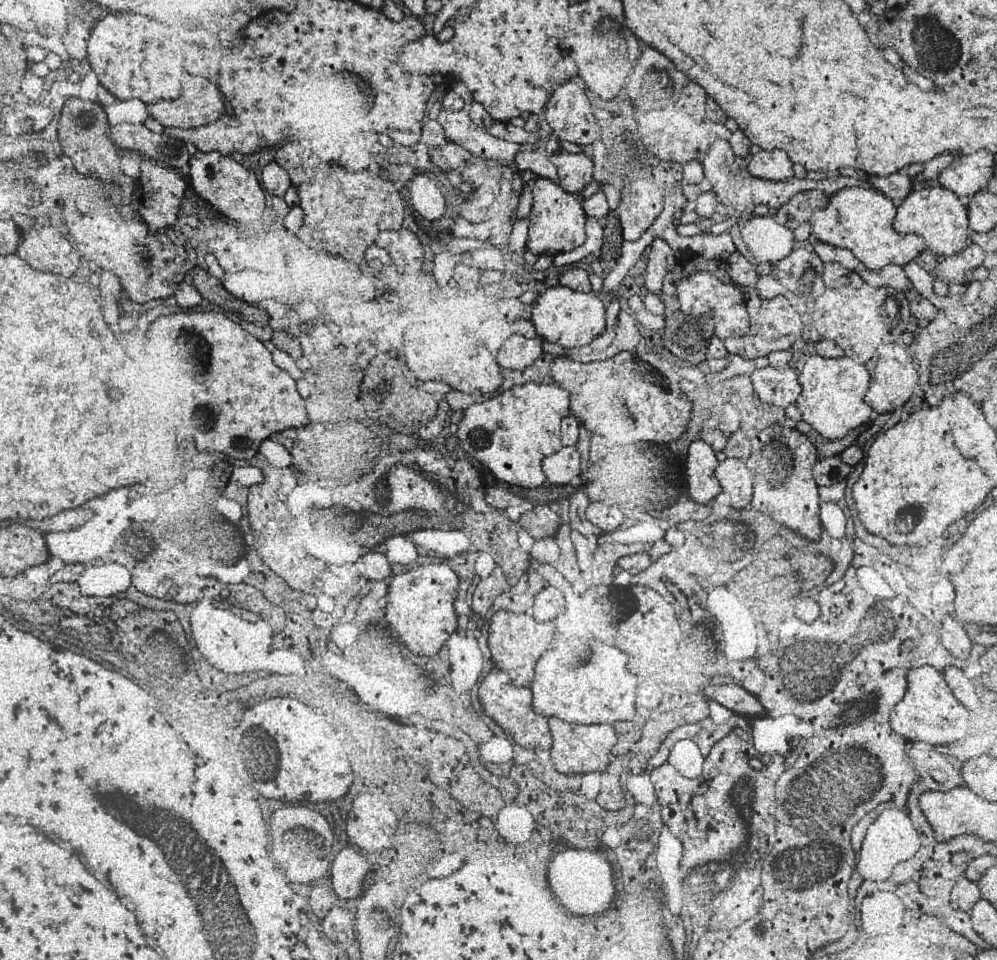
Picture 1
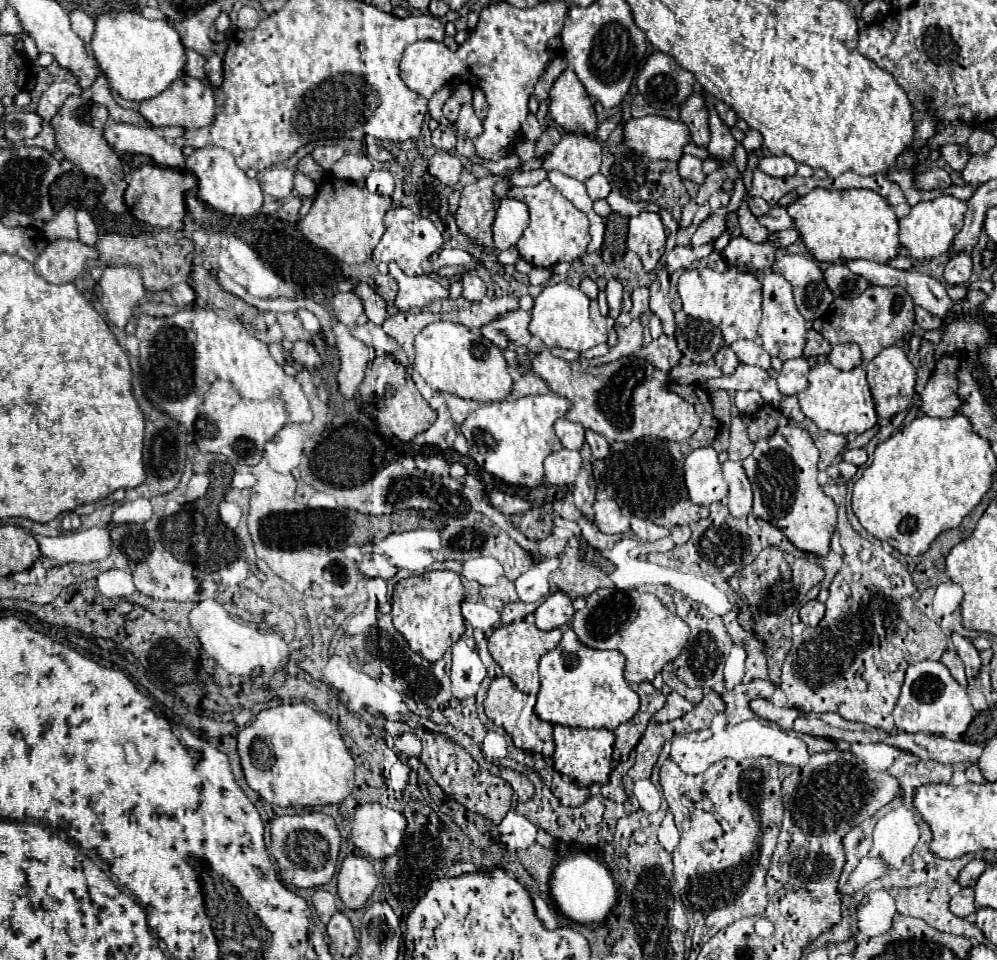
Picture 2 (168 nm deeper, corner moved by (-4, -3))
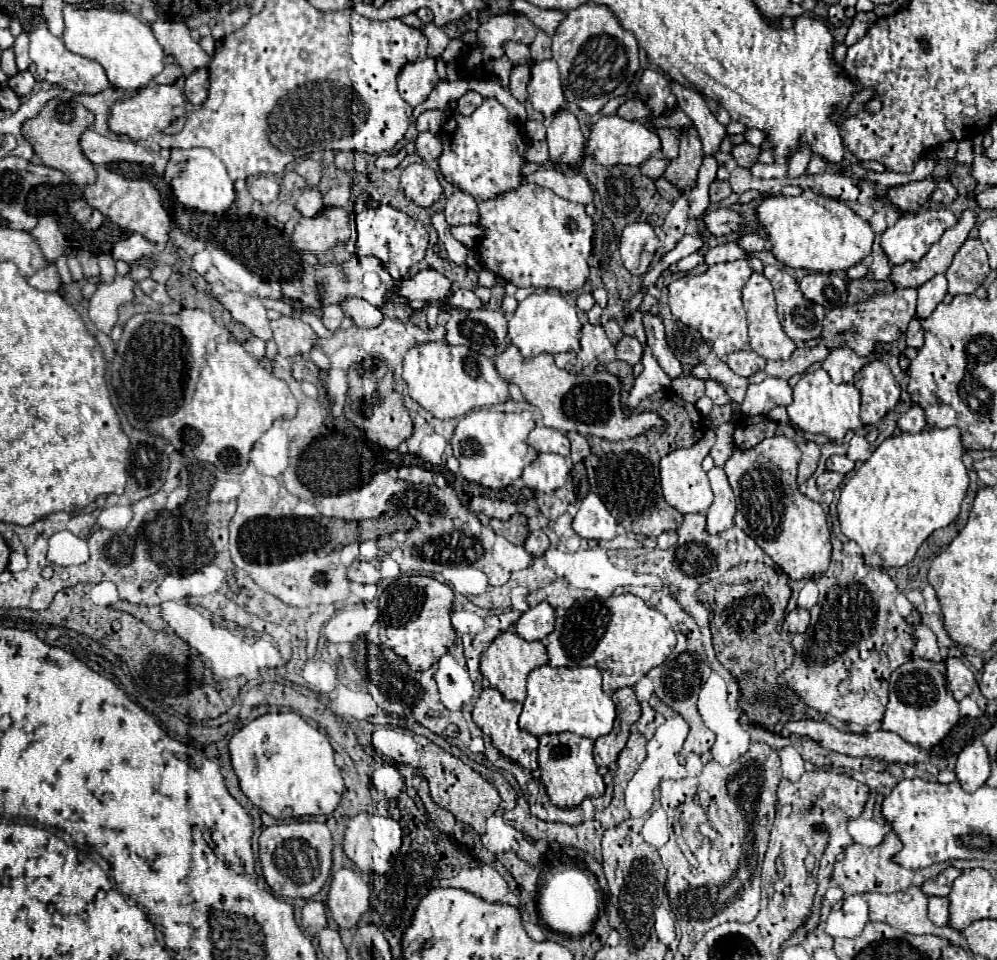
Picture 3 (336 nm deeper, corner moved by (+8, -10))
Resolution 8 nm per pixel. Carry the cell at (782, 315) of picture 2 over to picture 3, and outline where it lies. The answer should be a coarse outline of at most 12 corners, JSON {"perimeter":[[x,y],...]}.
{"perimeter":[[752,273],[742,289],[750,347],[790,359],[770,281]]}

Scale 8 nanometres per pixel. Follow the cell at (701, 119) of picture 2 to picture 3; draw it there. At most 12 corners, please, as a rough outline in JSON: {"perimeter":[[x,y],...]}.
{"perimeter":[[694,127],[682,129],[680,153],[664,177],[680,191],[696,185],[702,143]]}

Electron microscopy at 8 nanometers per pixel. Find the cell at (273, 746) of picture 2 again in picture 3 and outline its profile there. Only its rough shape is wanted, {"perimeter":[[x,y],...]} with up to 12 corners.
{"perimeter":[[298,713],[230,739],[242,793],[276,819],[330,815],[334,749]]}

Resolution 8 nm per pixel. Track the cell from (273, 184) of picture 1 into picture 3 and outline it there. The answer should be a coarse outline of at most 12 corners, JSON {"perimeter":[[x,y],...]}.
{"perimeter":[[266,175],[248,183],[262,205],[276,201],[280,185]]}

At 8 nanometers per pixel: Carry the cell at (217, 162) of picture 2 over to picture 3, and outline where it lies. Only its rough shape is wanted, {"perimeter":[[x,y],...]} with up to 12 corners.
{"perimeter":[[204,147],[172,149],[164,179],[182,205],[224,213],[236,199]]}

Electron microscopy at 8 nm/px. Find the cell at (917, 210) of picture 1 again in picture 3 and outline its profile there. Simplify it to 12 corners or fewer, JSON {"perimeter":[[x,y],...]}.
{"perimeter":[[946,209],[902,215],[880,237],[890,265],[920,261],[956,225]]}

